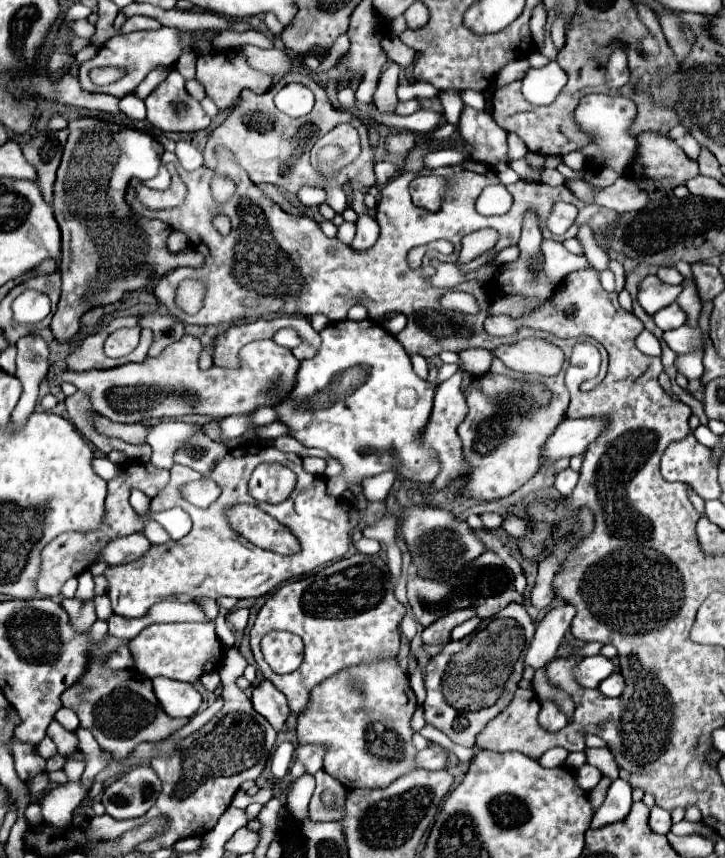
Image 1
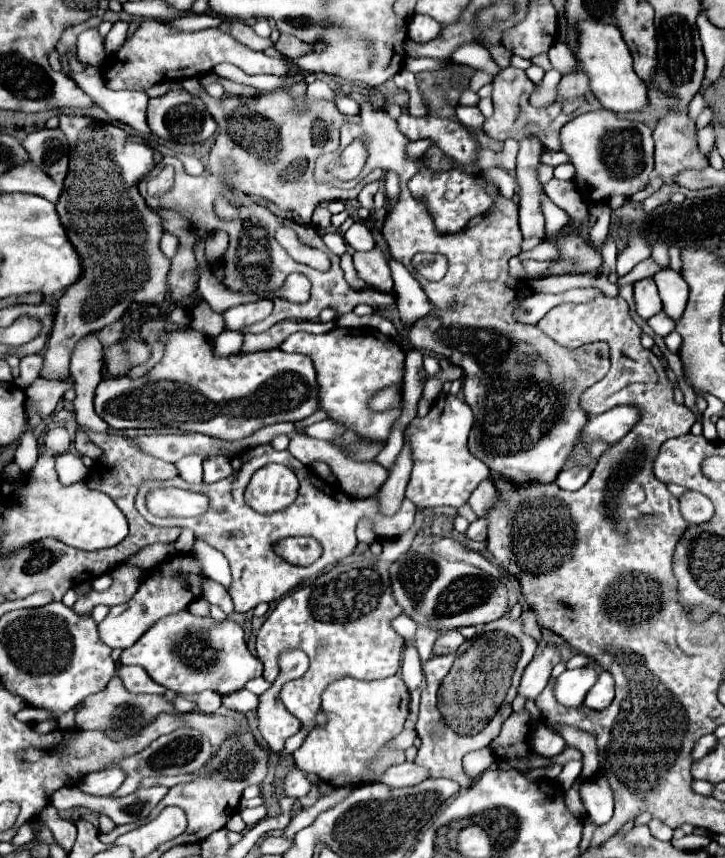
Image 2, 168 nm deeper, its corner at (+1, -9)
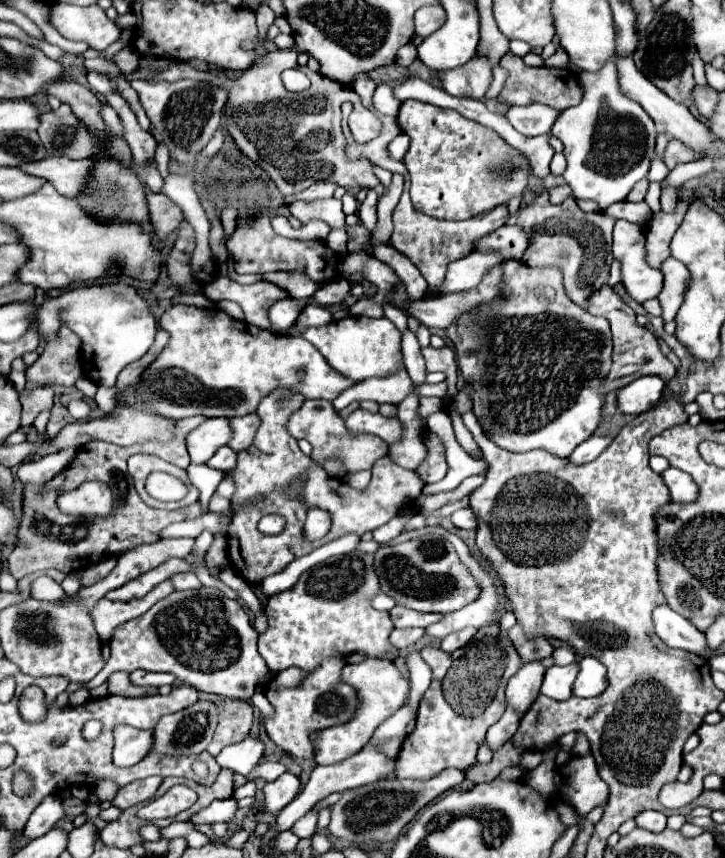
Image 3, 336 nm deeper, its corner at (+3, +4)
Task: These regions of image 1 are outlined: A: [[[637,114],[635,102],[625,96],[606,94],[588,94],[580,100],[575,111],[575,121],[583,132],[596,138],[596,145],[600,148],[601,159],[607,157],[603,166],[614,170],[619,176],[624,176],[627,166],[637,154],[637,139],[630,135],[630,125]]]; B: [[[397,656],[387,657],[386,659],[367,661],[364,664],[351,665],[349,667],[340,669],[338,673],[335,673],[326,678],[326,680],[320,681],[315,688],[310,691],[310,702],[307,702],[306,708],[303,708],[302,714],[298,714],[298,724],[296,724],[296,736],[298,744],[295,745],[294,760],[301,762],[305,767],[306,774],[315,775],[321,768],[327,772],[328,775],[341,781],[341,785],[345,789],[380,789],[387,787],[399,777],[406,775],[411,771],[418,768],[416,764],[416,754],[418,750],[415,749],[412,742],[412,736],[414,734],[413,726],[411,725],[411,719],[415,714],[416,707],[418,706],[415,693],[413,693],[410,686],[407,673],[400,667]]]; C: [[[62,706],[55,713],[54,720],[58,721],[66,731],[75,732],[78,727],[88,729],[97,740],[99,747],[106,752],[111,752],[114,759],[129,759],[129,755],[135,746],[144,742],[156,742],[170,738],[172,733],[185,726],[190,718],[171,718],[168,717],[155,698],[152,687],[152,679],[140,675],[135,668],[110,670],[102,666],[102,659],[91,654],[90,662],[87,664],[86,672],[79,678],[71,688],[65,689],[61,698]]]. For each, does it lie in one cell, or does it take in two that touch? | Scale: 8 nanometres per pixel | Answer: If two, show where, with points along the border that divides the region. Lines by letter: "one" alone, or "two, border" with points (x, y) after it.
A: one
B: two, border (298, 744), (321, 744), (324, 748), (323, 767)
C: two, border (61, 706), (66, 706), (72, 710), (78, 718), (79, 726)

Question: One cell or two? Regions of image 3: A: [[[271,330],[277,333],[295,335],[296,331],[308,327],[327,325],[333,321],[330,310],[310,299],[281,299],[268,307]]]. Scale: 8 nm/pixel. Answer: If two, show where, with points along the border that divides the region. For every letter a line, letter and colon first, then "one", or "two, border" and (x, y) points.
A: two, border (310, 300), (297, 317), (286, 332)

